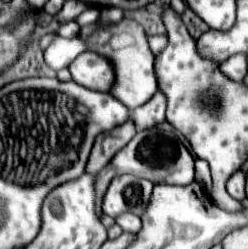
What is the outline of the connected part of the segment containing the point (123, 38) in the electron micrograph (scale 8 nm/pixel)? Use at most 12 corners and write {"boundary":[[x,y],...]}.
{"boundary":[[137,21],[97,25],[87,51],[109,59],[109,91],[133,111],[157,91]]}

